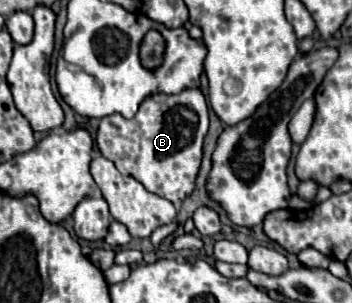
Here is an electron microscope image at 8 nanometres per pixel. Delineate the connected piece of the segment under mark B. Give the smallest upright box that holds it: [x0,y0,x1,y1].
[96,88,206,208]

